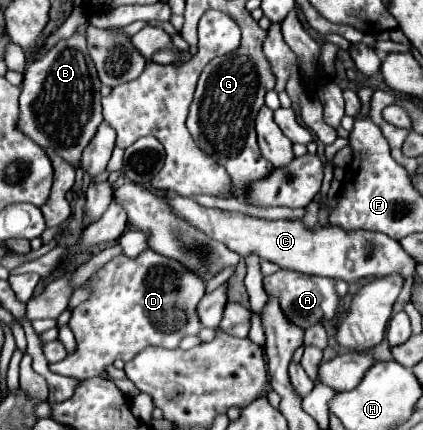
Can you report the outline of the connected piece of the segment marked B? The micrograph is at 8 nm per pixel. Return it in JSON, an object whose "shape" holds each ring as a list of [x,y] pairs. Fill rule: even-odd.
{"shape":[[[86,24],[80,26],[72,38],[60,40],[46,56],[26,68],[20,94],[20,130],[28,134],[38,146],[54,148],[58,156],[70,164],[80,162],[82,150],[94,138],[102,124],[100,86],[94,62],[86,48]]]}

